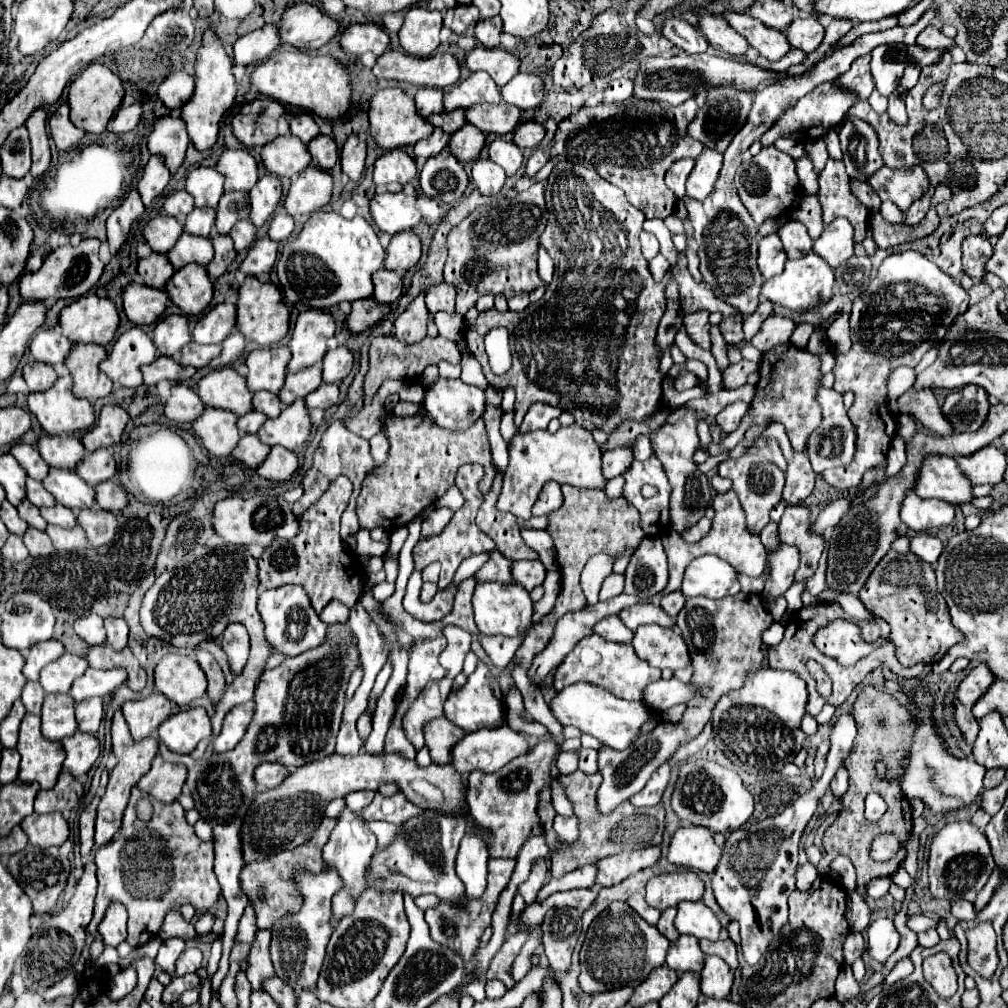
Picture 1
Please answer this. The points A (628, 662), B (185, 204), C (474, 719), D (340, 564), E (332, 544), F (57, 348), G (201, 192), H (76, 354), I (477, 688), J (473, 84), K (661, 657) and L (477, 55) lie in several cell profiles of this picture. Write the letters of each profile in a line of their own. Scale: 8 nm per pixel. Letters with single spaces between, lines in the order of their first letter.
A
B
C I
D E
F
G
H
J
K
L

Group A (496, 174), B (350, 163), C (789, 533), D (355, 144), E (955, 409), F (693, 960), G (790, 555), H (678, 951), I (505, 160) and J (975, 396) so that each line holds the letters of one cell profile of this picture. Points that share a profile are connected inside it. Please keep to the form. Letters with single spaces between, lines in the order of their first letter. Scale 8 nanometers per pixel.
A
B D
C
E J
F H
G
I

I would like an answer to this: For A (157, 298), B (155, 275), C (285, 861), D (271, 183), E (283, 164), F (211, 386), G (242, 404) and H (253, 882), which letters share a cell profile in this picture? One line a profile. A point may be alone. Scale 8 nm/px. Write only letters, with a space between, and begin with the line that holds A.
A
B
C H
D
E
F G

